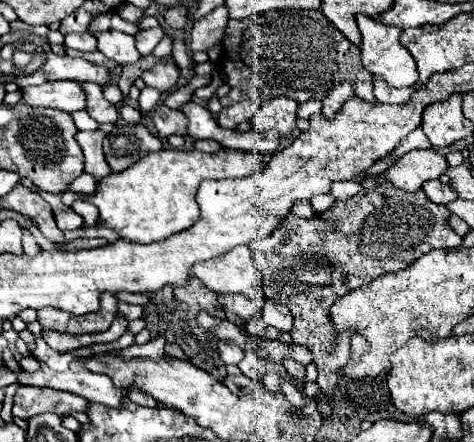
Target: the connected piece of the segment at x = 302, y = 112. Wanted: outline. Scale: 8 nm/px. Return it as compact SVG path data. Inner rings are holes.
M310 99L310 101L306 101L306 103L302 103L302 105L298 107L298 117L308 119L310 115L320 113L320 111L322 111L322 103L320 103L318 99Z

